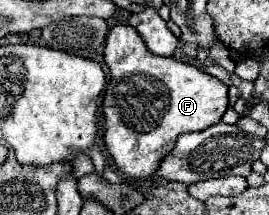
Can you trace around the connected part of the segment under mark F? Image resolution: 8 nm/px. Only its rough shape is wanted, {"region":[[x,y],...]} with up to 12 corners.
{"region":[[107,32],[103,142],[149,178],[177,136],[217,124],[227,86]]}

